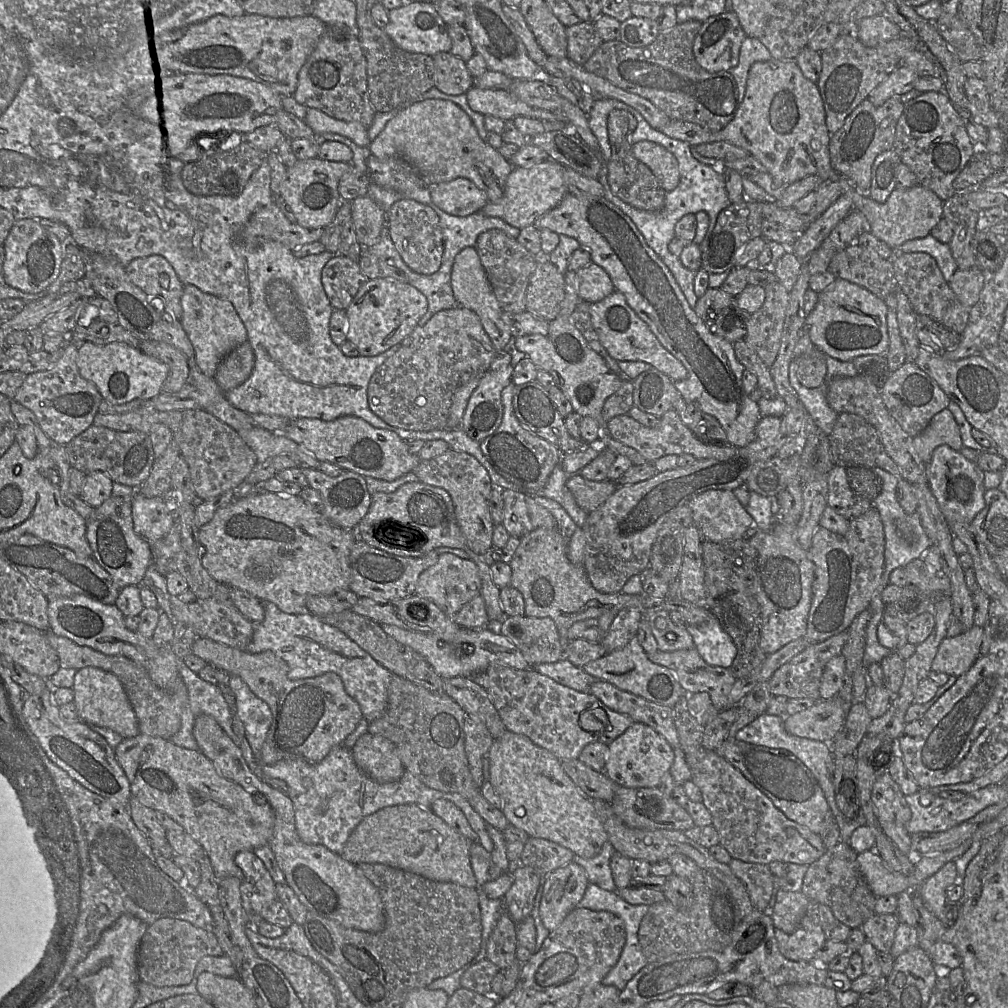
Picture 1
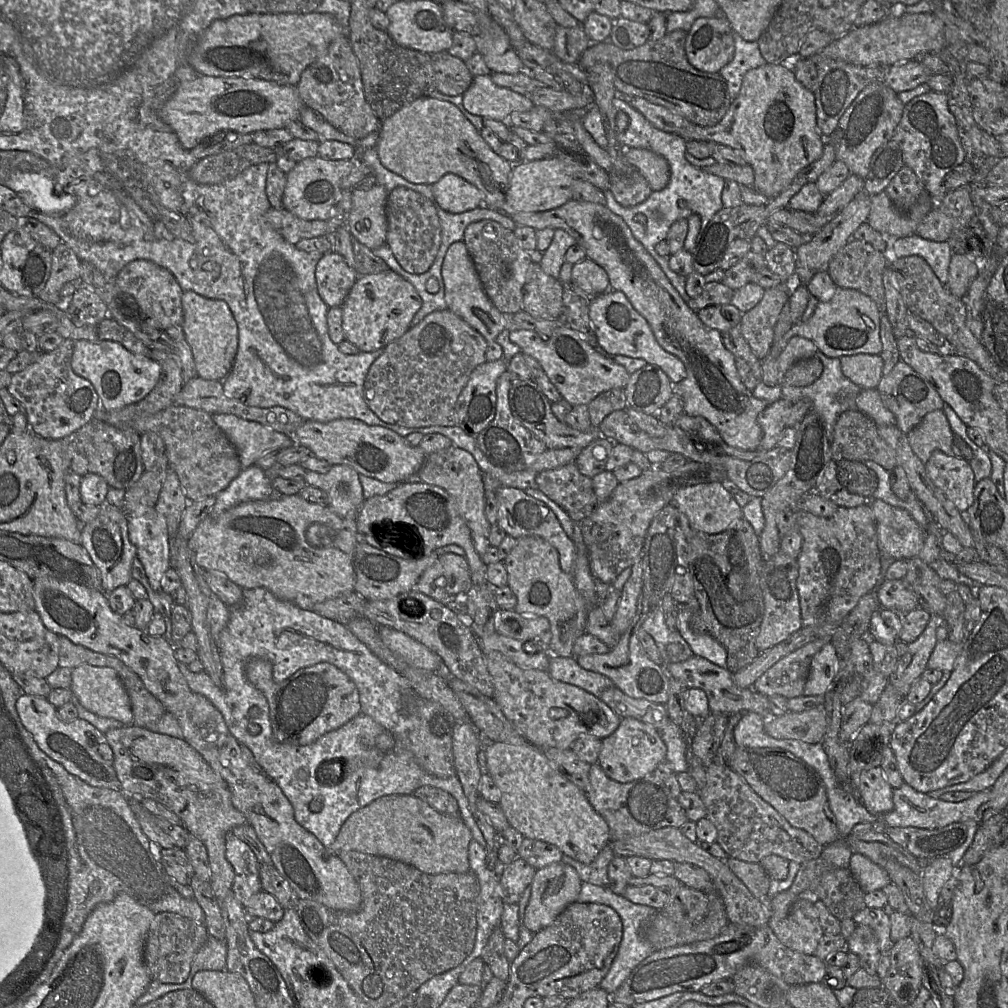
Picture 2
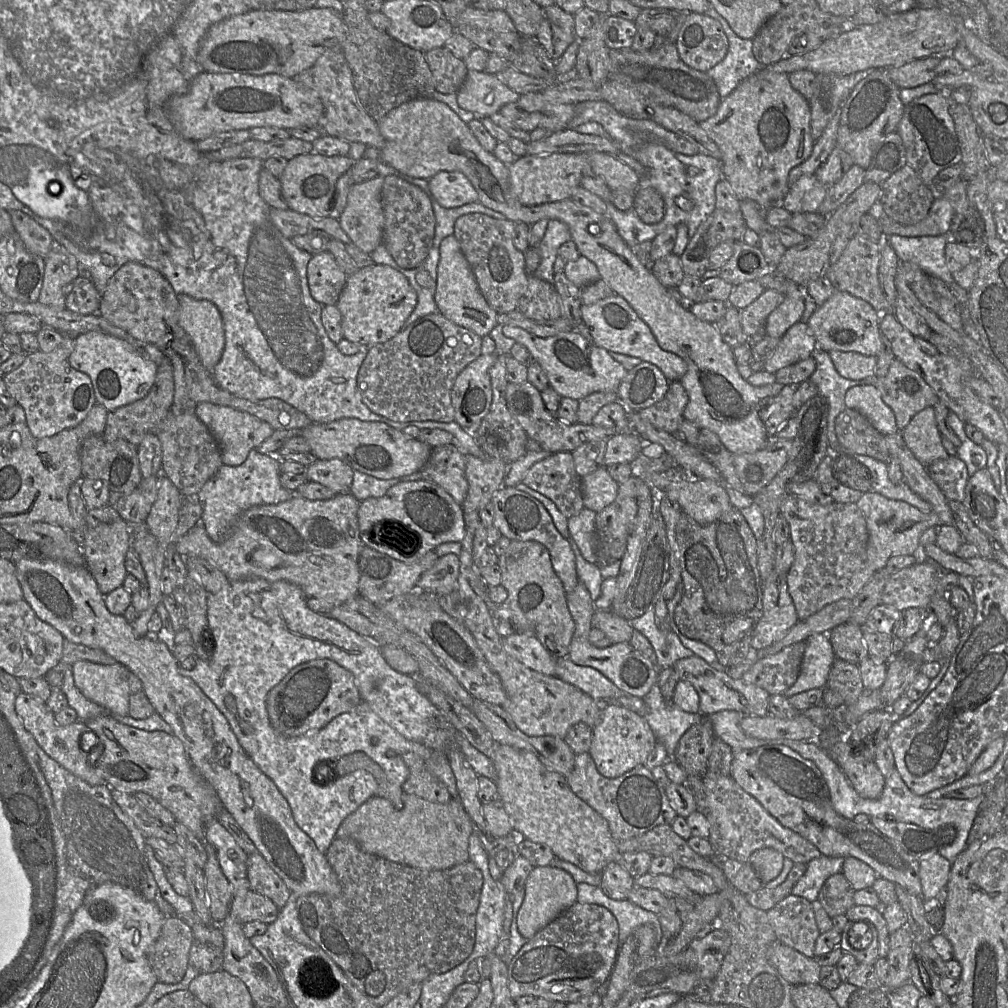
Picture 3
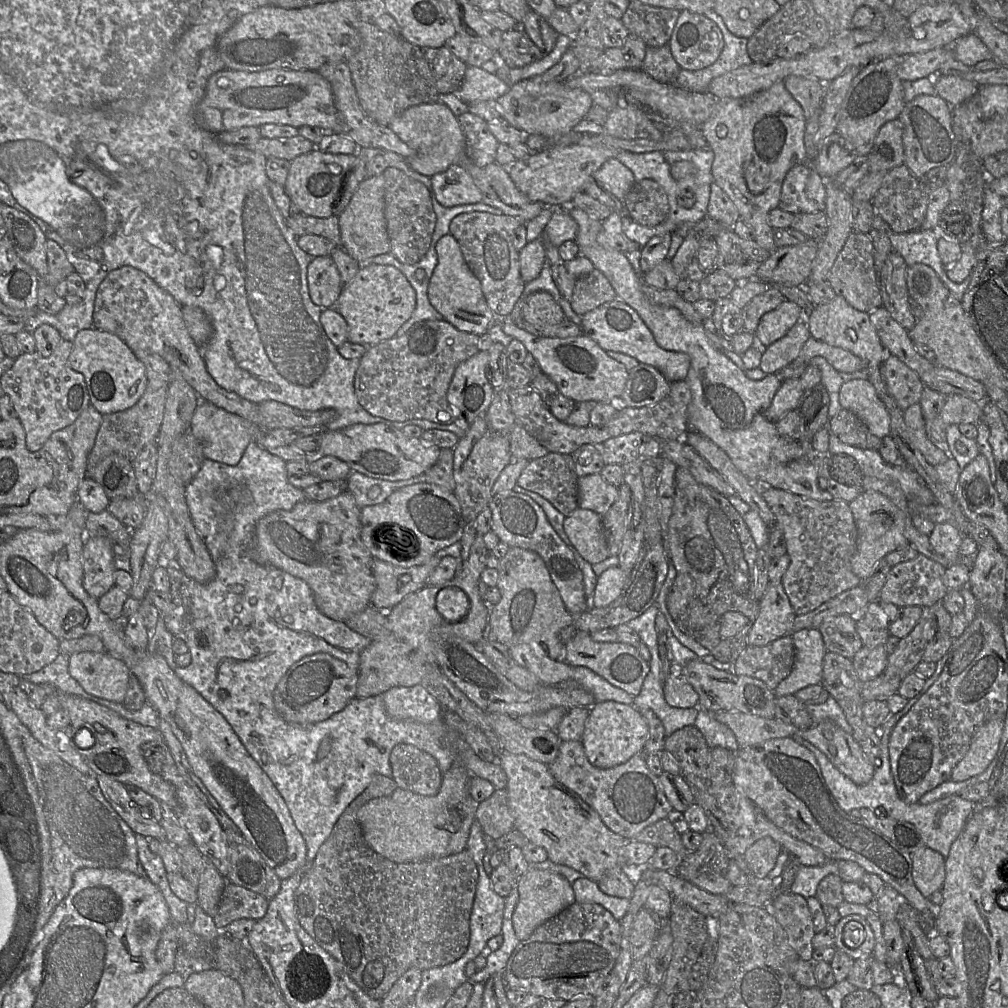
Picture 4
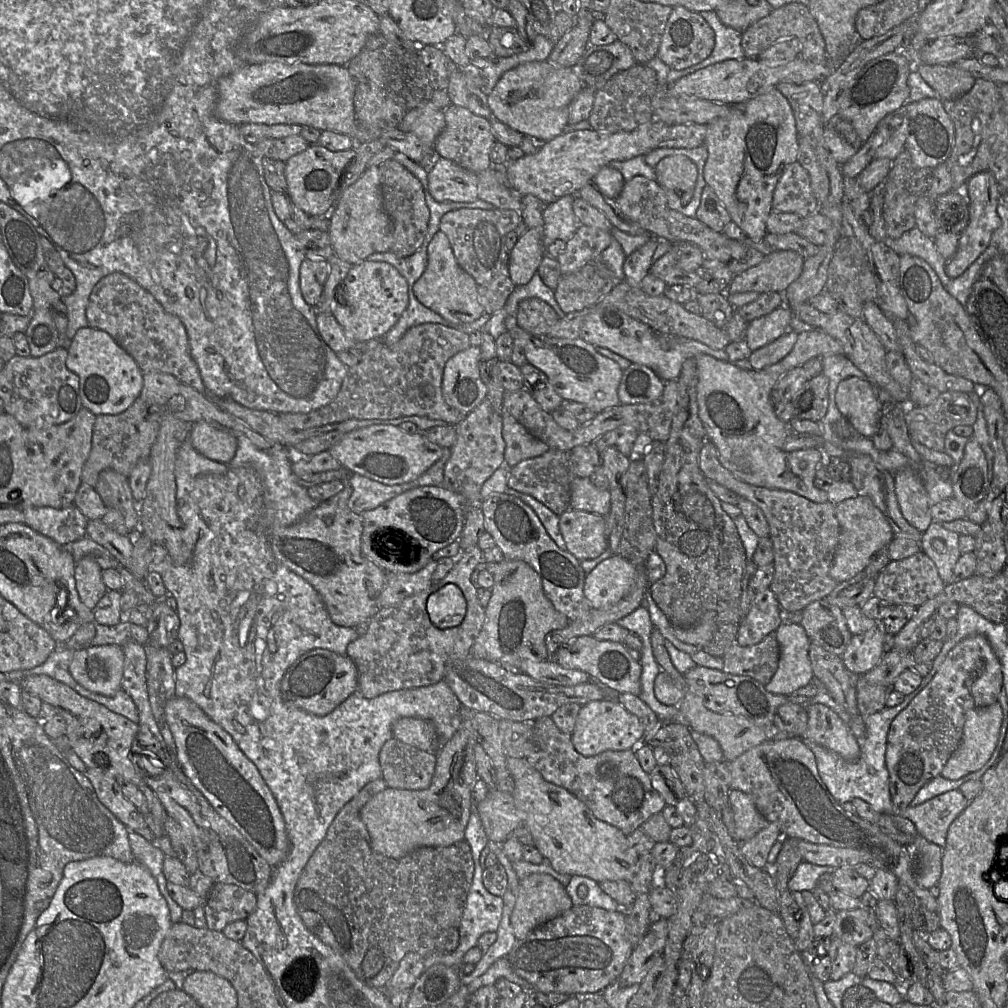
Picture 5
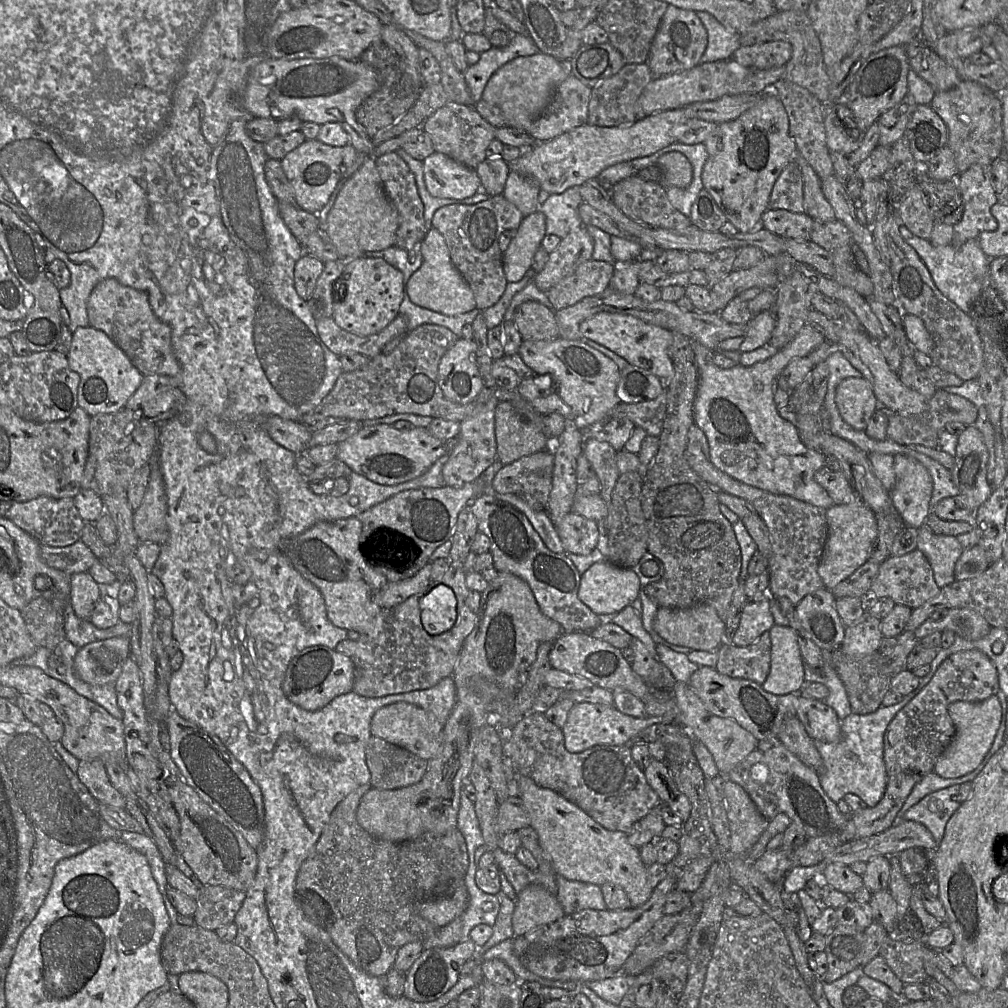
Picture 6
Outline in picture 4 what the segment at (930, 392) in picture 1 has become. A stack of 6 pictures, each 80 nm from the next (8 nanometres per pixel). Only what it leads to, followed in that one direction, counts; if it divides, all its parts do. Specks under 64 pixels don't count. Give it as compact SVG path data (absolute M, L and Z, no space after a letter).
M889 355L886 359L884 378L888 393L902 411L919 403L925 385L919 375L898 357Z

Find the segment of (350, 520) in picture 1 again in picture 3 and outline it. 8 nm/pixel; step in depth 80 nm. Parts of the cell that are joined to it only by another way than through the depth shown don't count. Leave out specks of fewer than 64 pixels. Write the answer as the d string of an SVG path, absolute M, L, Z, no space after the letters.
M339 459L316 460L306 468L308 481L320 483L336 494L350 493L354 470Z

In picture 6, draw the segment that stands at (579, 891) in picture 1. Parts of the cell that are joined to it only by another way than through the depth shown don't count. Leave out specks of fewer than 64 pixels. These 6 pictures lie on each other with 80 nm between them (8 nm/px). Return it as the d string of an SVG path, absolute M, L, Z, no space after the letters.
M533 884L517 895L512 915L512 929L517 937L564 916L564 910L556 896Z

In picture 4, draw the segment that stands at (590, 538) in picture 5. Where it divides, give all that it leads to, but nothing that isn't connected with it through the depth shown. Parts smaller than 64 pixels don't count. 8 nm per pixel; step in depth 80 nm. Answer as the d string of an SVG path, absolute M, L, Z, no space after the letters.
M577 508L565 517L564 530L580 556L590 564L597 564L610 556L602 516L598 513Z

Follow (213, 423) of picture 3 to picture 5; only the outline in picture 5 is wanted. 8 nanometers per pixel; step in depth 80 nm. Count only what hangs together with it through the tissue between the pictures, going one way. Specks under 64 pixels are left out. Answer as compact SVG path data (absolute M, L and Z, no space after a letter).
M198 421L190 432L193 447L205 457L221 462L230 462L237 450L237 435L218 425Z

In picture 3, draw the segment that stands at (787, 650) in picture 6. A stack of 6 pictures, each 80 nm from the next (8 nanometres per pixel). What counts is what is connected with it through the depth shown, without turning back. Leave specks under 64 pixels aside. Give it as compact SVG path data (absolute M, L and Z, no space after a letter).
M813 634L805 640L805 651L796 682L785 691L787 698L811 689L824 689L836 659L827 634Z

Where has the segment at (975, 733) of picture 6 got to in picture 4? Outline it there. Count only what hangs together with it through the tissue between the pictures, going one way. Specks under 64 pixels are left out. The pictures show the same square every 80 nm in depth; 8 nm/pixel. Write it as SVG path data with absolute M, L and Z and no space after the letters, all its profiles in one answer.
M1004 720L987 722L974 735L964 758L952 770L950 780L964 781L984 772L996 757L1004 728Z

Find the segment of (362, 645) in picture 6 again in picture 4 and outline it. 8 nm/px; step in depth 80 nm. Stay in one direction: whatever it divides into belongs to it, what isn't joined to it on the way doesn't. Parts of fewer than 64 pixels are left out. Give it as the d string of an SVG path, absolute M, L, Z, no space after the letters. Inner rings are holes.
M476 535L470 548L468 559L461 565L459 572L451 579L435 586L407 595L396 606L386 611L387 621L393 631L389 639L371 641L361 652L358 666L358 683L356 697L368 698L383 694L393 687L410 687L421 684L425 665L435 664L434 635L451 634L477 645L484 637L488 627L490 607L479 594L481 572L485 568L487 548L484 535ZM447 587L457 587L468 597L469 609L466 616L454 623L444 620L435 608L437 593Z

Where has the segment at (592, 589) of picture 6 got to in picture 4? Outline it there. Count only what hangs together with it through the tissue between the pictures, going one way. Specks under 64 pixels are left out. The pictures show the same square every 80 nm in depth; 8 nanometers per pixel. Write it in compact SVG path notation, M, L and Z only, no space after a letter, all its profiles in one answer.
M620 566L610 567L598 576L590 607L603 608L613 603L622 594L629 579Z

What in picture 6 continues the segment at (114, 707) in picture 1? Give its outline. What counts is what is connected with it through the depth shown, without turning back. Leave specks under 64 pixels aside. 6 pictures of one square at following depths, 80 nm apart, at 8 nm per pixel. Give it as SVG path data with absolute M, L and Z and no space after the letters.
M113 637L81 647L74 659L76 675L92 685L114 684L130 655L130 638Z

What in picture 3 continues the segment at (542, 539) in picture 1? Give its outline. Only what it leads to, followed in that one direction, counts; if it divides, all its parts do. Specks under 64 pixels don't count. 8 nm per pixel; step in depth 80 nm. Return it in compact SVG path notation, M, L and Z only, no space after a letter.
M512 541L504 555L499 557L498 565L501 570L500 584L508 591L508 597L504 603L493 607L494 620L509 623L516 633L534 635L555 660L568 657L575 622L567 605L567 593L553 569L548 549L536 541Z

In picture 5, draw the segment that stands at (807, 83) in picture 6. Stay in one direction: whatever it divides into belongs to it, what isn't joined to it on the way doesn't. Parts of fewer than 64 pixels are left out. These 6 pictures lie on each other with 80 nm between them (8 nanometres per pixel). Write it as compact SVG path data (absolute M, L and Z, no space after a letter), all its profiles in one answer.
M798 2L785 4L746 28L741 33L741 47L745 58L757 59L759 55L780 38L795 37L800 41L799 57L813 63L827 63L825 41L818 24L810 14L808 6Z

